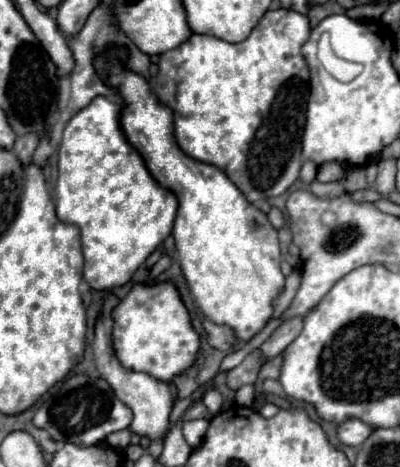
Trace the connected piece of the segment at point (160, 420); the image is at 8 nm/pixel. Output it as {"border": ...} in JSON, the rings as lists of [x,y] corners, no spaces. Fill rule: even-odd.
{"border":[[[109,296],[105,300],[103,306],[103,314],[97,320],[95,326],[95,340],[93,340],[93,352],[95,352],[95,362],[97,362],[97,370],[101,372],[101,376],[111,384],[115,396],[119,396],[119,400],[123,404],[127,404],[133,412],[133,422],[129,424],[129,430],[139,434],[139,436],[147,436],[149,440],[163,440],[169,432],[171,426],[171,410],[173,410],[173,396],[169,390],[167,382],[155,380],[153,376],[147,376],[145,372],[131,372],[125,370],[113,356],[111,350],[111,330],[113,330],[113,318],[111,312],[117,306],[117,298]]]}

